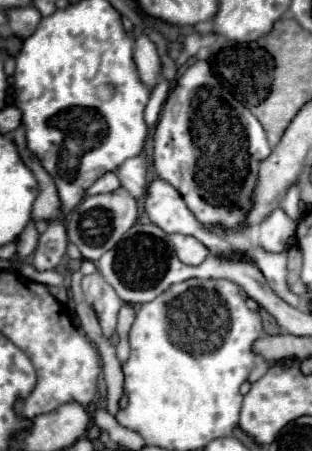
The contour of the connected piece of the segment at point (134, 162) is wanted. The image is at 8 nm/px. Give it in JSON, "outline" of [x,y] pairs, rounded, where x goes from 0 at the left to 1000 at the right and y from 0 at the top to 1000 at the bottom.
{"outline":[[[458,344],[420,348],[407,353],[381,375],[375,375],[375,392],[388,401],[388,410],[433,437],[452,441],[471,428],[471,370],[465,370],[465,353]]]}

